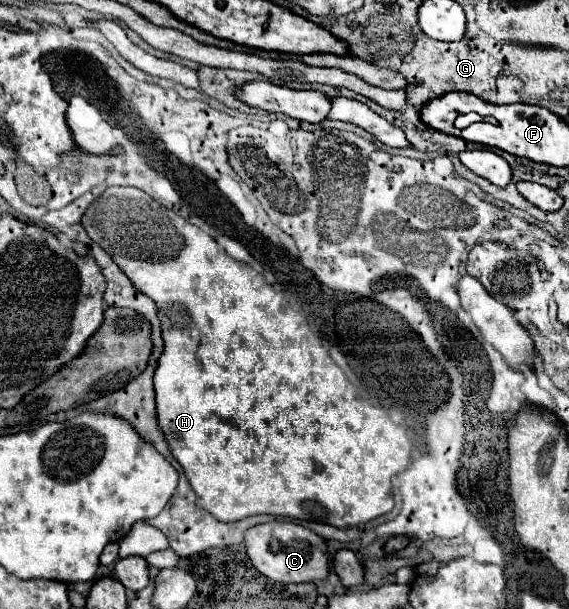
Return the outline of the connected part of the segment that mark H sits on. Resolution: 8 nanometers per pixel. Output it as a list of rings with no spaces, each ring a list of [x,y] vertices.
[[[111,186],[101,196],[99,204],[97,202],[91,204],[91,208],[83,214],[81,224],[87,230],[89,238],[113,258],[113,262],[121,268],[121,272],[131,280],[135,290],[149,296],[159,310],[161,336],[163,336],[165,348],[163,348],[163,354],[159,356],[155,376],[153,376],[155,402],[157,402],[157,424],[165,434],[165,440],[169,444],[173,458],[183,466],[183,472],[199,498],[197,506],[207,510],[221,522],[235,522],[235,520],[243,520],[255,514],[273,514],[273,516],[289,516],[289,518],[299,518],[299,520],[325,522],[337,528],[351,528],[351,526],[369,522],[381,514],[391,512],[393,508],[391,476],[405,470],[411,458],[411,440],[405,428],[391,422],[383,408],[371,406],[369,402],[365,402],[363,398],[355,394],[355,386],[347,380],[343,370],[331,360],[329,352],[321,344],[321,338],[309,330],[309,326],[305,324],[307,320],[285,302],[283,294],[275,292],[267,284],[259,262],[256,267],[253,267],[245,262],[233,260],[223,250],[216,238],[211,238],[201,228],[189,224],[175,212],[163,210],[163,208],[159,208],[159,212],[157,210],[151,212],[149,208],[143,208],[143,204],[149,204],[147,200],[151,202],[151,198],[139,188]]]

